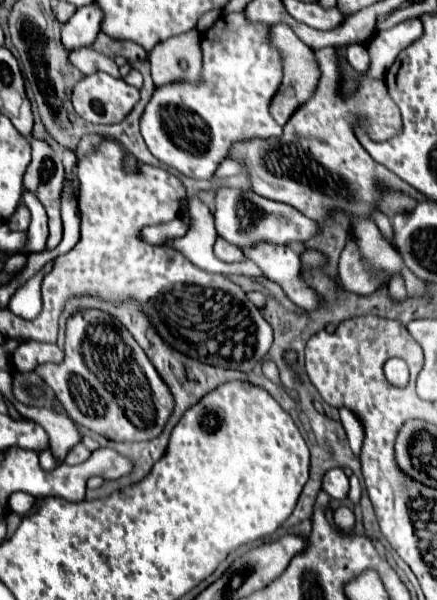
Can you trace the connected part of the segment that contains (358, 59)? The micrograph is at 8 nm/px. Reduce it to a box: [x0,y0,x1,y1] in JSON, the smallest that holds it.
[345,43,369,73]

